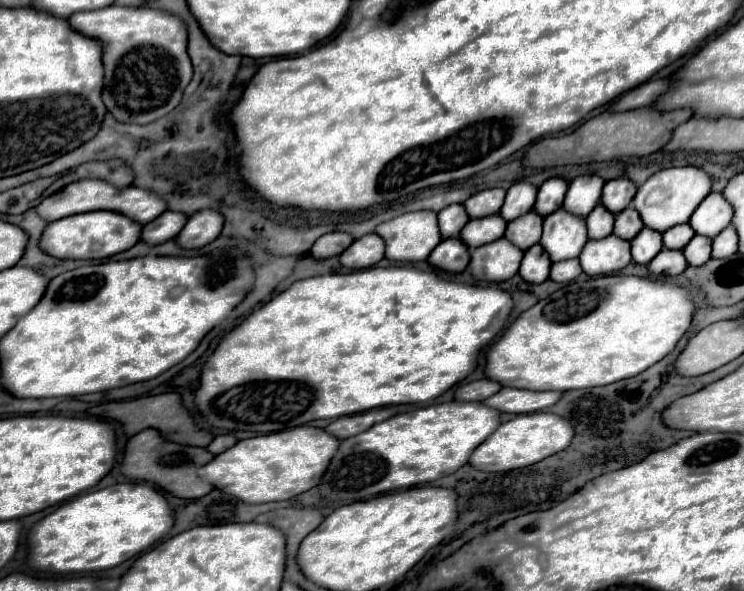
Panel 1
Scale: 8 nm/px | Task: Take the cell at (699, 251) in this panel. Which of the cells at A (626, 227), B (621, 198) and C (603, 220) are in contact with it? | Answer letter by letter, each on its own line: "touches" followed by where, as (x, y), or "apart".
A: apart
B: apart
C: apart

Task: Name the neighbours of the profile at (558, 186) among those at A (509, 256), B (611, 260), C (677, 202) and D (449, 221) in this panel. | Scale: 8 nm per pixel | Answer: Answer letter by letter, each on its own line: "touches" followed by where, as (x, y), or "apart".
A: apart
B: apart
C: apart
D: apart

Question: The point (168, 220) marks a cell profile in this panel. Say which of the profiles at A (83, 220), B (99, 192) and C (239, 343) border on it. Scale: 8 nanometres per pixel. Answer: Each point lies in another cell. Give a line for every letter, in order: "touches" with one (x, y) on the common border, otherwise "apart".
A: touches (139, 234)
B: touches (153, 218)
C: apart

